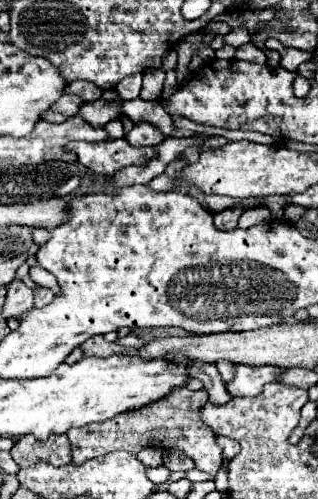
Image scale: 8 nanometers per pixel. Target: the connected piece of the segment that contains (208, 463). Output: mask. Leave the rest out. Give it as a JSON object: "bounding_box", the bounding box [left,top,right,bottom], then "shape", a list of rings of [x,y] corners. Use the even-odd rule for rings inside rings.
{"bounding_box":[68,388,222,476],"shape":[[[176,388],[168,398],[158,400],[146,408],[124,412],[112,420],[88,424],[84,428],[72,428],[68,432],[70,444],[72,444],[72,458],[74,464],[84,464],[86,460],[92,460],[96,456],[114,452],[114,450],[126,450],[134,456],[146,448],[162,448],[162,450],[180,450],[188,458],[194,460],[196,468],[202,472],[208,472],[216,476],[216,472],[222,466],[222,452],[216,444],[216,434],[208,430],[206,424],[200,424],[200,404],[208,402],[206,390],[188,390],[188,388]]]}

